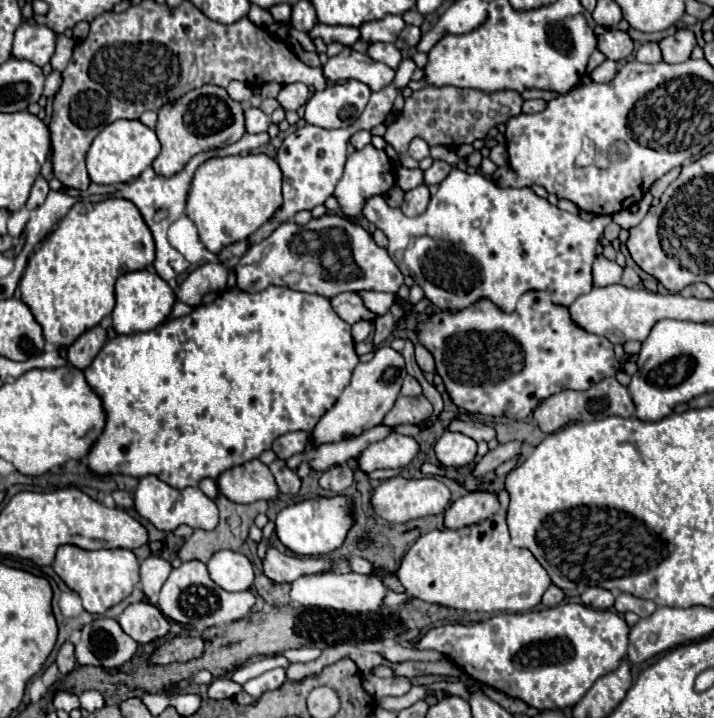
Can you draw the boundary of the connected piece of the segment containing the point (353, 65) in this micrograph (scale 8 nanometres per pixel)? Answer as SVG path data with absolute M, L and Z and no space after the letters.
M344 48L340 54L328 58L322 66L326 80L360 80L370 86L370 90L378 92L392 84L396 70L382 62L370 62L368 54L354 52L352 48Z

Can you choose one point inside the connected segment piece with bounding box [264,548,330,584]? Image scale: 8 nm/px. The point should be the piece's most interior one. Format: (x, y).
(280, 568)

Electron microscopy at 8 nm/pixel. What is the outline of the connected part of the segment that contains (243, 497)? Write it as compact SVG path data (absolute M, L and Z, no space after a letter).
M260 460L232 466L232 470L226 470L220 478L216 478L216 484L220 494L238 504L274 500L278 494L272 472Z

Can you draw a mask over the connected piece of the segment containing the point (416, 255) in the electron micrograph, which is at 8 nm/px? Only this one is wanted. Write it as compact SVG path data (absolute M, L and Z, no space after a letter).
M454 168L454 170L448 174L448 178L444 178L444 182L440 184L438 192L432 196L432 200L430 200L426 212L420 214L420 216L414 216L414 218L404 216L402 210L390 208L390 206L384 202L382 196L368 198L368 202L364 202L362 214L366 216L368 222L376 224L376 226L388 236L388 254L390 254L392 260L398 264L398 268L404 272L404 276L412 276L412 278L416 280L416 284L422 286L426 298L432 302L432 306L434 306L436 310L462 310L462 308L474 304L474 302L480 300L480 298L490 298L490 300L492 300L496 306L500 306L504 312L512 312L514 306L516 306L516 298L512 298L512 284L516 282L516 278L522 278L522 280L526 278L526 280L530 280L530 282L532 282L530 288L540 288L540 286L542 286L542 288L548 288L548 290L552 292L552 300L554 300L556 304L570 306L578 296L582 296L582 294L586 294L586 292L592 290L592 262L594 262L594 258L596 258L596 246L598 246L598 242L600 242L600 236L602 236L602 232L604 232L604 226L612 222L610 216L594 216L592 220L582 220L582 218L576 216L576 214L570 214L570 212L560 210L558 206L552 206L548 200L536 196L530 188L500 188L500 186L496 186L490 178L486 178L486 176L478 174L478 172L476 172L476 174L466 174L466 172L458 170L458 168Z

